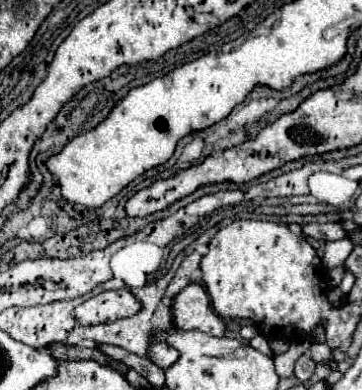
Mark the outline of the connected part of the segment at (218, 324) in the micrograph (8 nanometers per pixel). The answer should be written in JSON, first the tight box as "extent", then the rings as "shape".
{"extent":[174,282,226,338],"shape":[[[192,282],[188,284],[176,298],[174,298],[174,324],[180,330],[200,330],[210,336],[222,338],[226,332],[224,320],[214,312],[212,304],[208,302],[206,290]]]}

